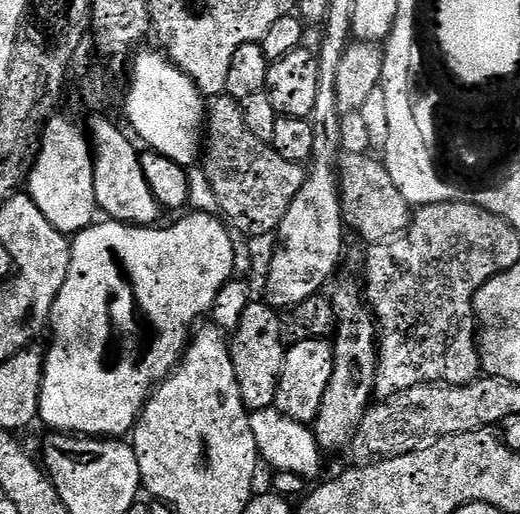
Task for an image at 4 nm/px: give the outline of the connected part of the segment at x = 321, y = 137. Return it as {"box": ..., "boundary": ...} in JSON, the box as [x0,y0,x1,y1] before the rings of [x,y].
{"box":[277,40,345,305],"boundary":[[[327,40],[323,49],[318,49],[319,77],[317,78],[317,104],[310,114],[313,126],[313,163],[306,173],[301,190],[293,198],[285,218],[277,229],[277,247],[285,254],[277,254],[277,260],[285,266],[291,266],[287,276],[287,298],[295,305],[305,302],[305,298],[316,295],[323,282],[330,278],[339,264],[339,255],[343,252],[343,232],[345,221],[341,207],[341,184],[337,179],[337,153],[340,151],[339,134],[341,132],[336,71],[345,51],[345,44],[339,40]]]}

